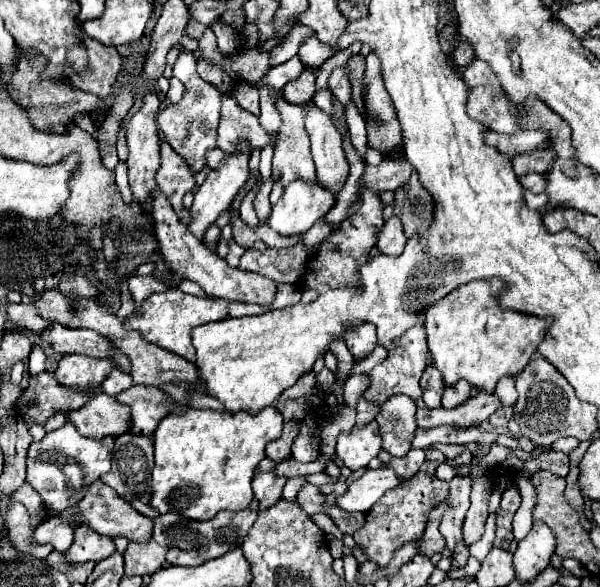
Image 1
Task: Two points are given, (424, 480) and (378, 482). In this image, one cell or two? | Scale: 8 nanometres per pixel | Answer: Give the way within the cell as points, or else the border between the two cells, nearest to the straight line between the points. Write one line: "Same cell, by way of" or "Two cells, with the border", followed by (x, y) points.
Two cells, with the border (366, 514), (380, 501), (380, 498), (384, 497), (384, 494), (387, 494), (390, 490), (395, 490), (401, 482)

